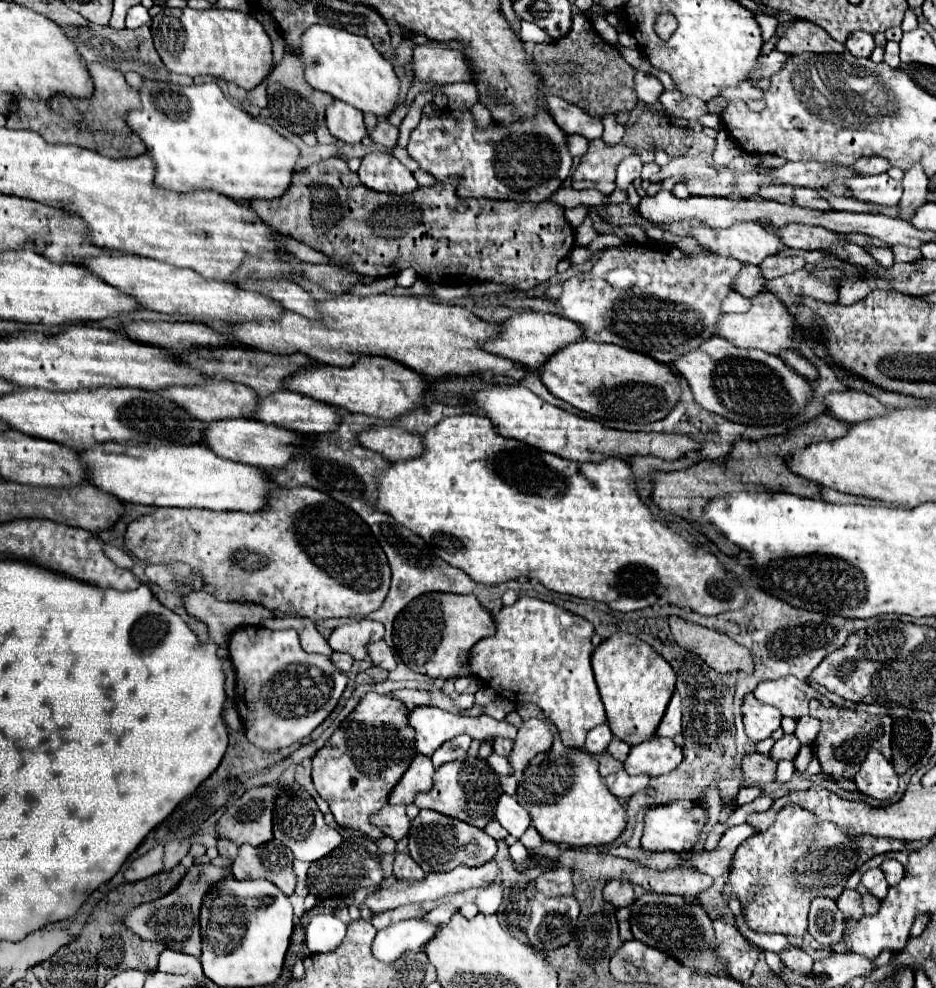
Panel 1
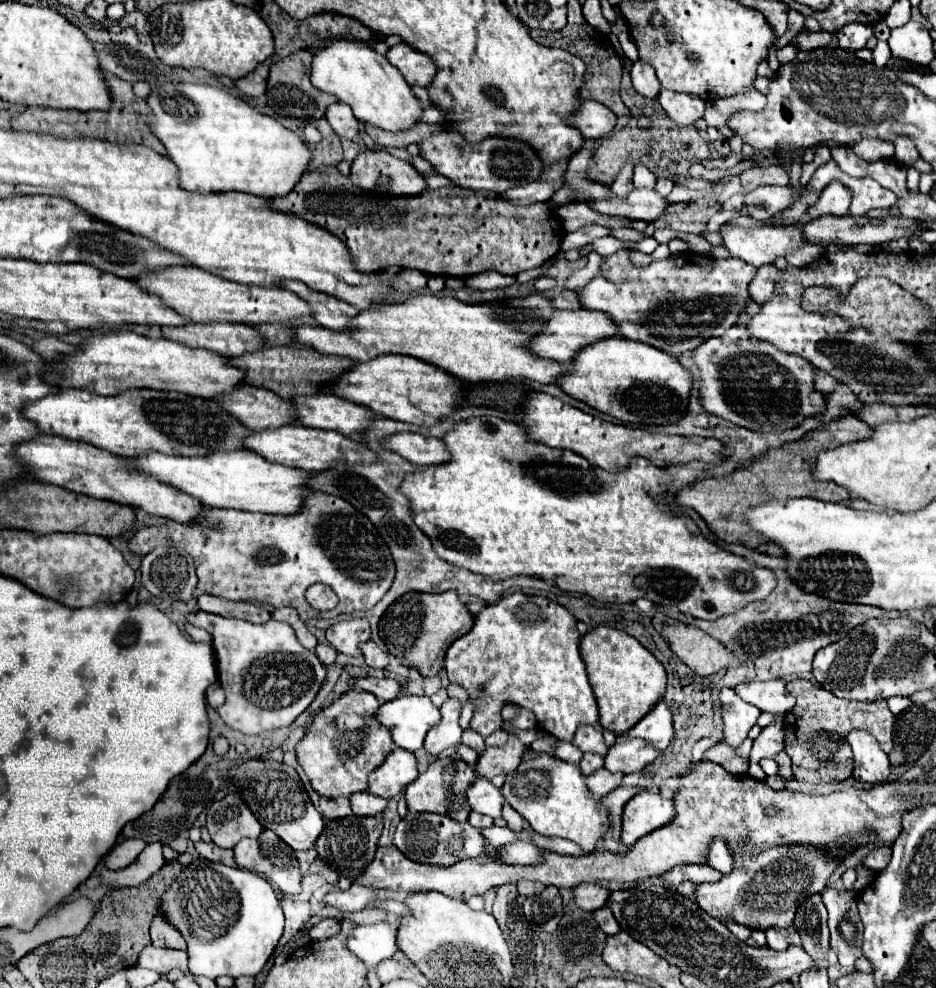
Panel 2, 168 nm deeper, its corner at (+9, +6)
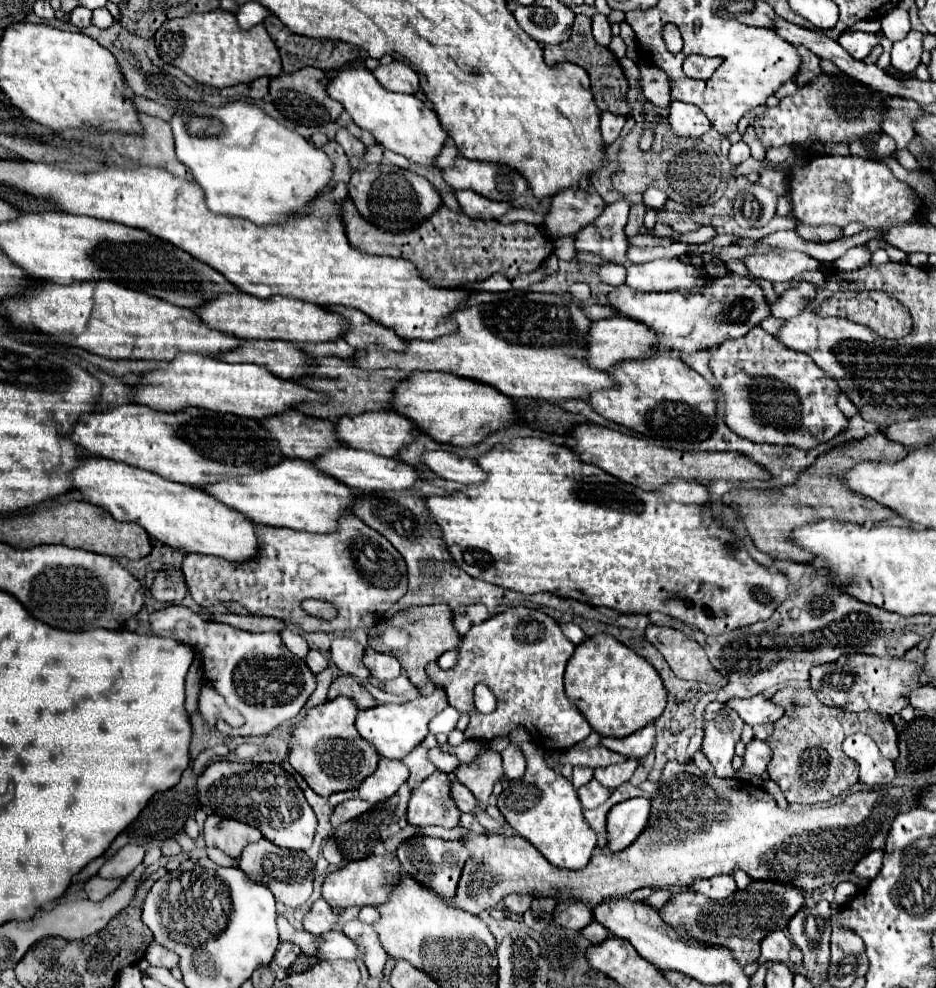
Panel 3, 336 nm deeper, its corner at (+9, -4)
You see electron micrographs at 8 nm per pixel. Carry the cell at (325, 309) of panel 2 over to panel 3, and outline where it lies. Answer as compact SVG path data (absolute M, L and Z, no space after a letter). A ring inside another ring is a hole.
M341 305L327 307L327 309L331 309L333 313L339 313L351 321L351 329L343 337L351 347L355 347L359 351L367 351L371 345L381 345L389 351L397 351L397 353L403 351L405 341L401 337L397 337L385 325L367 317L363 311L351 309L351 307L341 307Z

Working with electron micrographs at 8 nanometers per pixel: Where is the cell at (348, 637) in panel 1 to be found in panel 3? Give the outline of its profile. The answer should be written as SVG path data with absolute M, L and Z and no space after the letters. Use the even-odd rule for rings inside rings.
M333 639L331 643L331 661L347 675L357 679L367 679L369 671L363 665L363 647L353 639Z

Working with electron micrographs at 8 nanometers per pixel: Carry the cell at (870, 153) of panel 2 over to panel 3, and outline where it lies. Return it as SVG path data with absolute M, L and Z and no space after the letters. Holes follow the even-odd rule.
M881 133L879 141L877 141L877 153L879 153L879 155L895 153L895 141L891 141L891 137L887 137L885 133Z

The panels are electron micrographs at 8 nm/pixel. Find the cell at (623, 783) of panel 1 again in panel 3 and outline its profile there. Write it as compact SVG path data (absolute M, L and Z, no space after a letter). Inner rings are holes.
M591 779L587 785L577 789L577 795L579 795L583 809L593 809L593 807L599 807L601 803L605 803L607 797L611 795L611 791L603 785L599 785L599 781Z

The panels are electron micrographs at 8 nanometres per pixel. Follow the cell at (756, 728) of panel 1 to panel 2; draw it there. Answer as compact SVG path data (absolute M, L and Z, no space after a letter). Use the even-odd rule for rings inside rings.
M733 689L721 691L721 705L723 705L723 723L725 723L725 743L731 747L739 747L745 739L749 729L757 723L761 711L751 707L739 699Z

